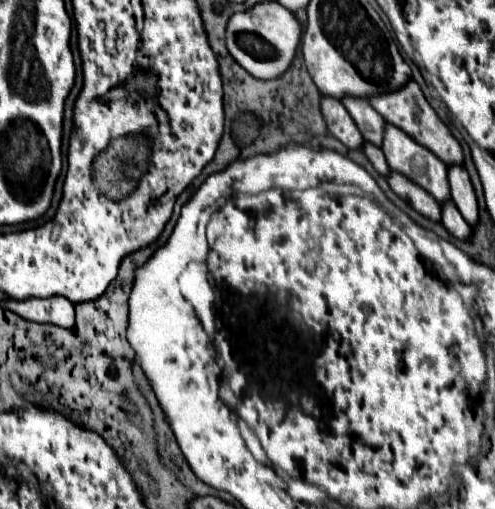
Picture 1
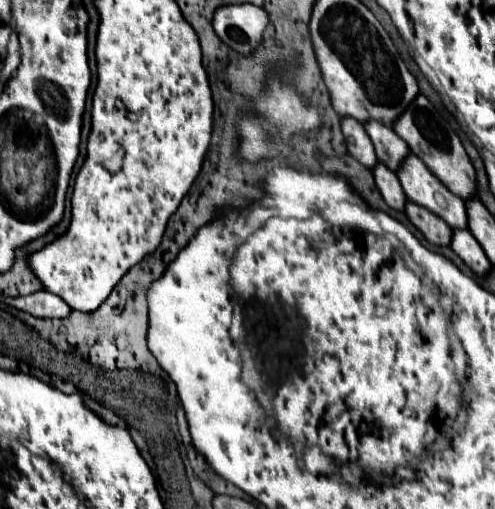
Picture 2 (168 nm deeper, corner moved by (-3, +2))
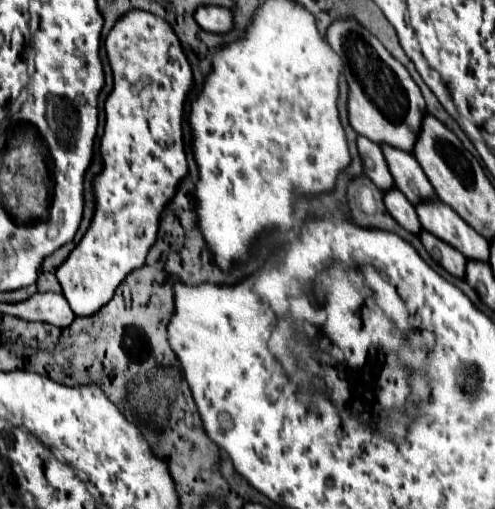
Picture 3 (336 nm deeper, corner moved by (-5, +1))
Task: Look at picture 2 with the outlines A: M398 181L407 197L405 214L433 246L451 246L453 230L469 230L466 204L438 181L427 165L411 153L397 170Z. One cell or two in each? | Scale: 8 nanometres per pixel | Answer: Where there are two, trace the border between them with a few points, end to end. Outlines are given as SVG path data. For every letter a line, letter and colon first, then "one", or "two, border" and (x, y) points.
A: two, border (407, 201), (413, 201), (431, 210), (452, 230)

